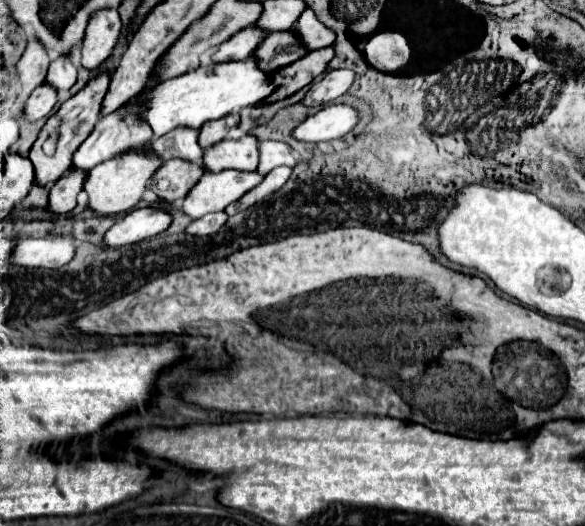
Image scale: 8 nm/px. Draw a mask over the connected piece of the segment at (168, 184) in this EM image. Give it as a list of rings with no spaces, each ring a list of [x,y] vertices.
[[[169,159],[153,175],[151,187],[161,199],[173,203],[177,199],[183,199],[203,173],[205,173],[205,167],[199,163]]]

